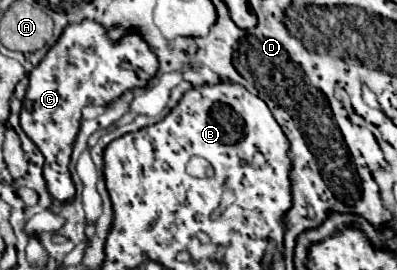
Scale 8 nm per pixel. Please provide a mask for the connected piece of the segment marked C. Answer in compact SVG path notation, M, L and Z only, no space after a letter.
M96 21L66 25L58 43L46 53L38 67L30 73L30 85L20 111L24 133L44 155L44 179L56 201L74 199L74 183L68 171L72 145L80 129L80 111L86 105L108 105L124 91L144 87L158 71L158 59L144 35L130 29L120 41L108 37L108 29Z

